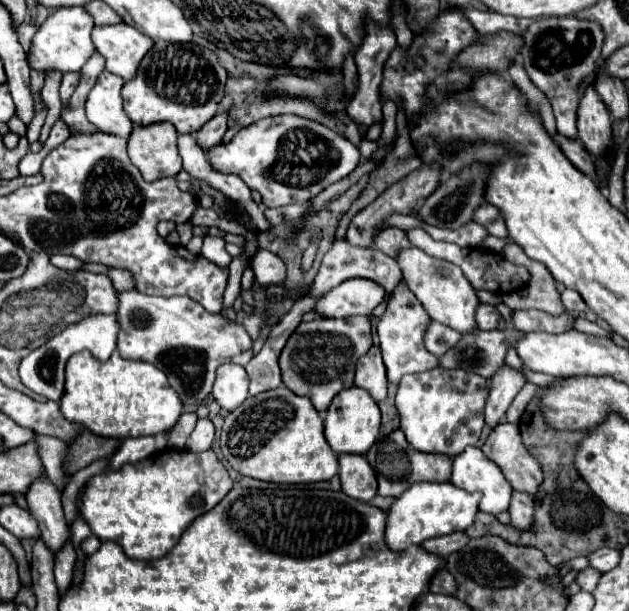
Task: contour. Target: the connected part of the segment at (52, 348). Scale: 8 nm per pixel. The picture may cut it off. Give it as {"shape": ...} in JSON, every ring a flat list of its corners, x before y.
{"shape":[[116,314,86,316,86,318,70,324,66,330,62,330,60,334,50,338,46,344,36,348,34,352,30,352,20,364,20,380,24,382,24,386,28,386,36,394,40,394,48,400,60,400,60,396,64,392,64,366,66,366,68,358,76,352,88,350,88,352,92,352,92,356,96,360,106,362,112,356,112,352,116,350,118,332,120,332,120,322,118,322]]}

